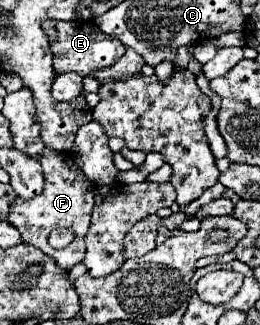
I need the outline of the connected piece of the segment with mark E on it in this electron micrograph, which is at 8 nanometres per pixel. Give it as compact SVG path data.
M76 18L72 22L50 20L42 28L46 30L46 34L50 38L56 74L76 72L80 76L88 76L92 70L106 68L106 66L114 64L114 60L118 60L126 52L124 44L118 38L100 32L100 28L94 22L88 22L88 20L82 20L82 18Z

